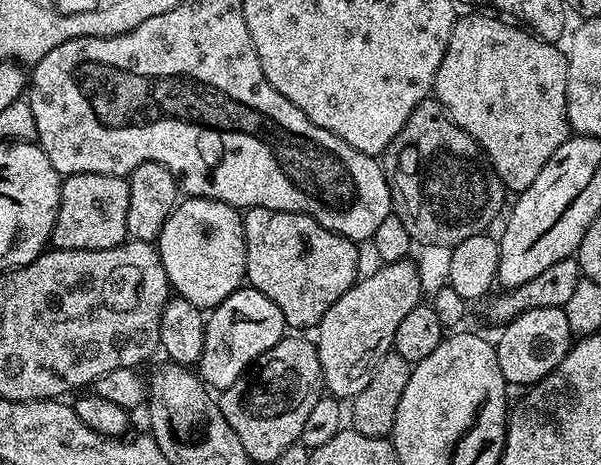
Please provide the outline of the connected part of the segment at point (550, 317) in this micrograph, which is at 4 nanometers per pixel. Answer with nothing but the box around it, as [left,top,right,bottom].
[495,308,574,386]

